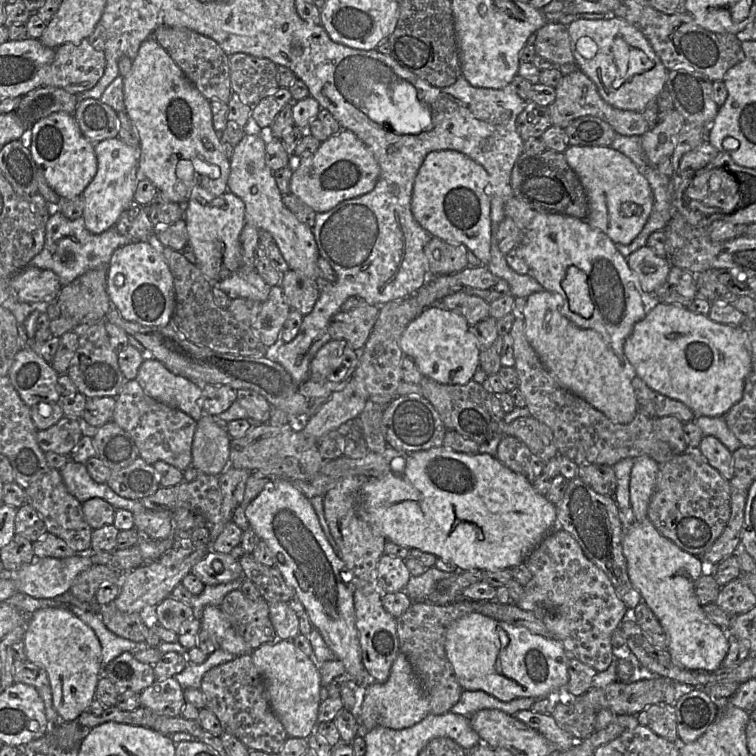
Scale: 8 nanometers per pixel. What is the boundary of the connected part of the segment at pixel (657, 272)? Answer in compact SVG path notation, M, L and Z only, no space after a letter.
M642 246L632 252L627 258L629 268L636 274L640 289L643 292L653 292L661 286L668 277L670 264L647 246Z

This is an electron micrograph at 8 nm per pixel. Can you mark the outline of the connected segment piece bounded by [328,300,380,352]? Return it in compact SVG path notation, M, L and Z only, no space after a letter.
M361 300L360 304L348 311L339 311L330 319L328 332L331 339L344 340L355 351L361 351L378 318L379 306Z

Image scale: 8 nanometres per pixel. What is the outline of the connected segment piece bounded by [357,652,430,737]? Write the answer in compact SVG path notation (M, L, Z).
M400 652L392 664L390 675L385 683L371 682L365 690L360 715L358 716L357 736L364 737L376 726L391 729L411 727L430 714L430 704L422 691L410 662Z

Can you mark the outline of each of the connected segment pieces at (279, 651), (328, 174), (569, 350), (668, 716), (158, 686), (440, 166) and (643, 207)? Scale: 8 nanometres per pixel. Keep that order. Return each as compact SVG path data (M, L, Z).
M293 640L271 641L252 651L252 659L266 689L267 700L289 737L308 738L315 731L320 705L319 664L297 648Z
M343 129L322 142L314 154L299 158L292 168L290 194L316 213L326 212L344 200L370 192L380 174L379 164L369 148L353 132Z
M542 290L529 295L523 311L527 341L562 388L586 401L613 423L630 423L638 411L632 387L632 378L636 375L633 366L627 358L620 360L597 331L580 328L563 316L561 307L562 299L557 294Z
M667 703L652 704L637 714L637 721L658 736L670 742L678 742L675 705Z
M174 678L156 681L140 693L140 707L145 707L157 715L181 716L186 704L183 688Z
M441 150L426 155L414 181L411 211L415 220L431 237L446 243L463 244L487 267L491 250L491 199L487 193L487 171L454 150Z
M569 146L564 155L585 189L588 223L605 233L615 244L631 243L643 229L654 204L649 182L636 164L610 146Z

